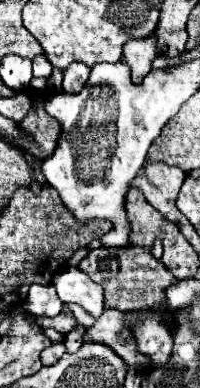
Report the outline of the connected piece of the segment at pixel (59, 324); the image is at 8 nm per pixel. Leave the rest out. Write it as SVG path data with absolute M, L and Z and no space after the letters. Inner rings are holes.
M64 307L58 317L54 317L54 319L38 317L36 323L38 323L40 327L52 327L52 329L56 329L56 331L60 331L60 333L70 333L70 331L72 331L72 325L76 325L76 319L74 319L72 311L70 311L68 307Z

